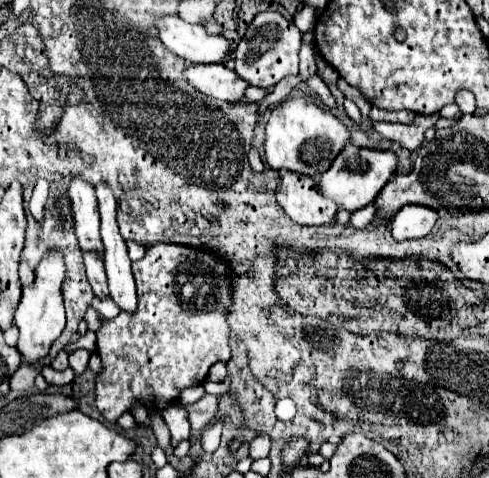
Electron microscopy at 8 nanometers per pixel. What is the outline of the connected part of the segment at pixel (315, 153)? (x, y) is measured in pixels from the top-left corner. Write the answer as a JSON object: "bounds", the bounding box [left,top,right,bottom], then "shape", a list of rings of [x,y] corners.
{"bounds":[263,97,349,177],"shape":[[[293,97],[279,103],[271,111],[271,117],[265,127],[265,141],[263,141],[265,165],[275,171],[285,169],[285,171],[315,177],[329,169],[331,161],[343,149],[347,139],[349,139],[349,131],[331,111],[321,109],[303,97]]]}

